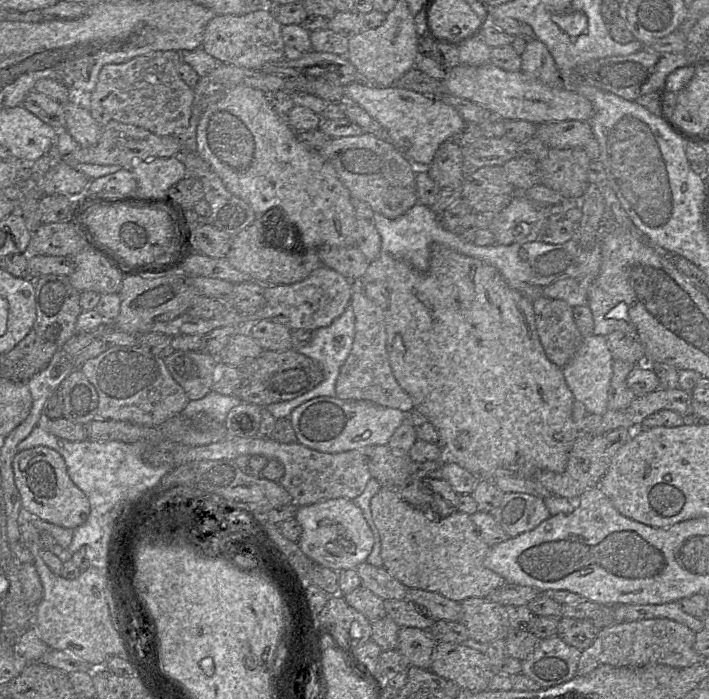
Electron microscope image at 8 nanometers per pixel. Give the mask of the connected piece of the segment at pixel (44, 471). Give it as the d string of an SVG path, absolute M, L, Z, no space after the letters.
M46 446L18 452L13 460L15 484L22 507L39 518L58 526L75 529L88 519L91 506L88 497L71 480L64 458Z

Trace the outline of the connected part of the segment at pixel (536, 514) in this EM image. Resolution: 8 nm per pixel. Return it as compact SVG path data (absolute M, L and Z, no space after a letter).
M517 492L504 493L501 504L490 513L510 538L536 528L551 516L544 498Z

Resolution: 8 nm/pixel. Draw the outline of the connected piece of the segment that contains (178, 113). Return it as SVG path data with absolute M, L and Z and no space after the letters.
M155 51L137 56L119 64L107 64L98 75L95 89L91 92L90 106L103 107L112 120L142 127L156 135L177 135L185 129L192 115L194 90L178 76L181 58L177 51Z

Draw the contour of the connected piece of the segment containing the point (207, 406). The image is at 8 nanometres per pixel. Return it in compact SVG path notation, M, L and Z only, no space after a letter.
M211 391L202 399L190 401L179 415L194 417L198 414L207 414L212 419L224 423L228 413L241 403L242 401L235 396L224 396Z

